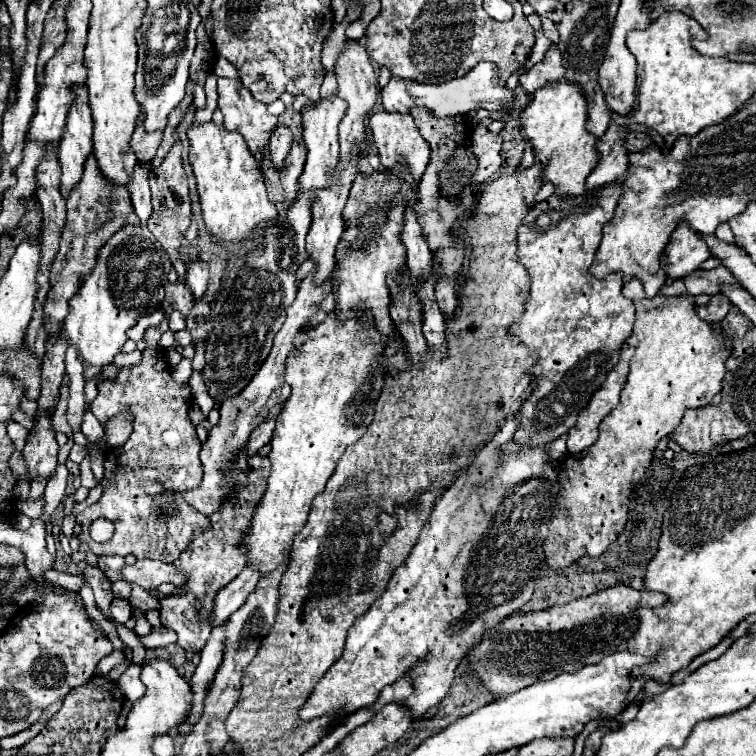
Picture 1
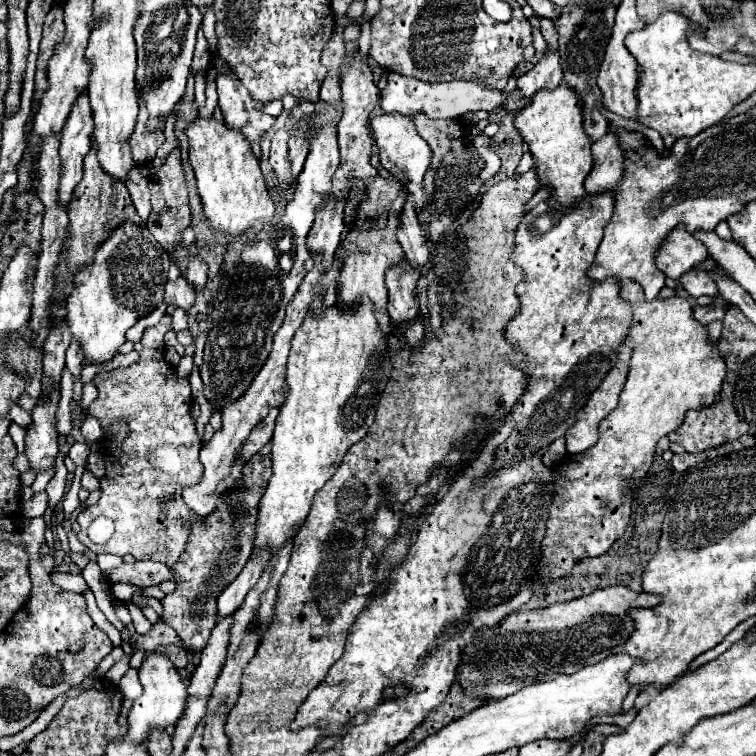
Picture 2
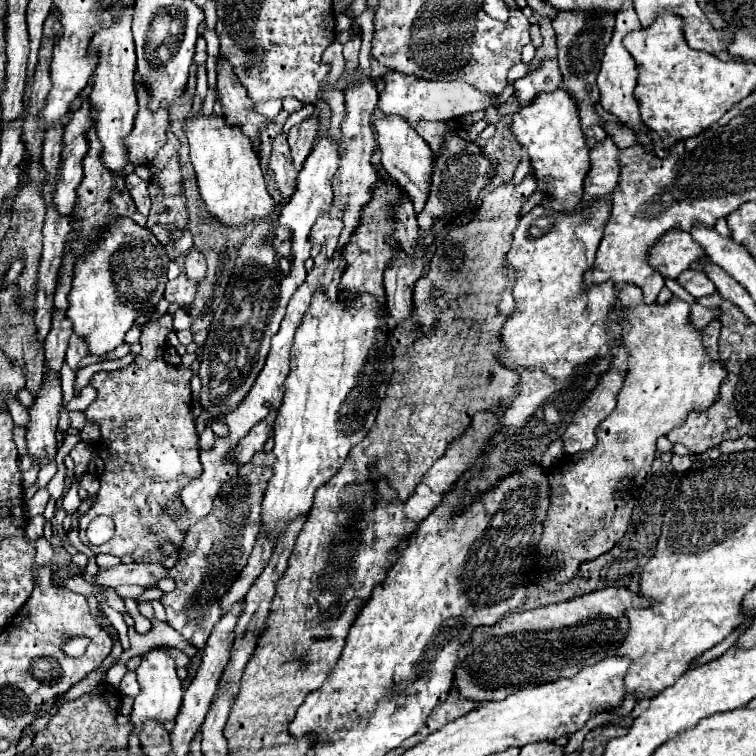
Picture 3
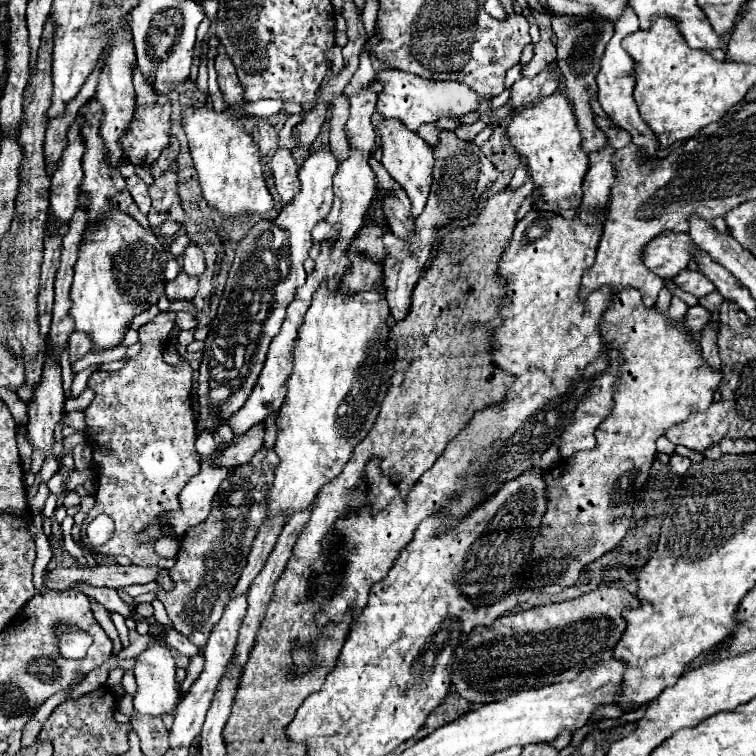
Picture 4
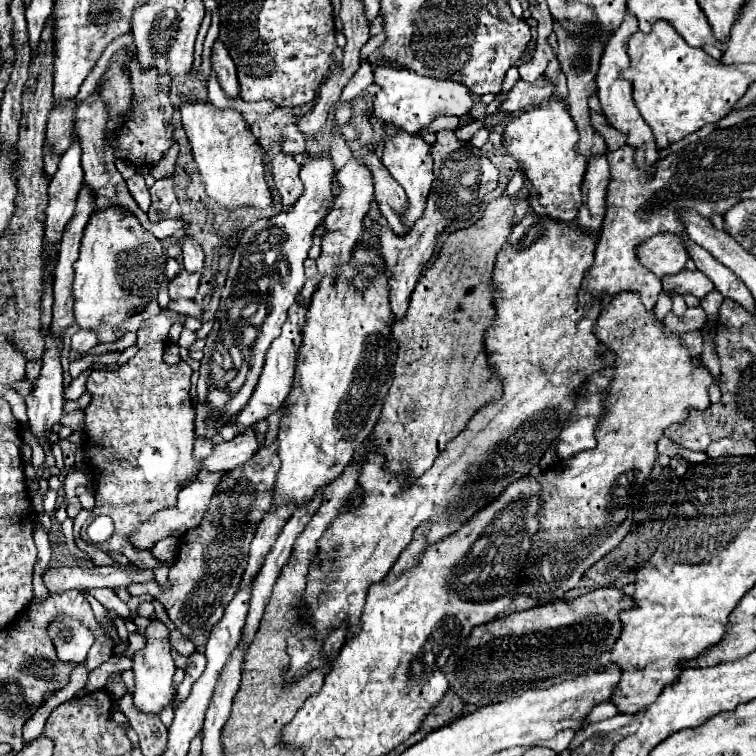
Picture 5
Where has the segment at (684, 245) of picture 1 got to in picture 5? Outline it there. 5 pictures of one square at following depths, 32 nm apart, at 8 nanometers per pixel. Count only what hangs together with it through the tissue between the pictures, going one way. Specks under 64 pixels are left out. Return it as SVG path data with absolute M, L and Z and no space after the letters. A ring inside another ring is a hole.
M656 234L636 246L636 256L644 268L656 276L676 274L686 266L688 252L678 234Z

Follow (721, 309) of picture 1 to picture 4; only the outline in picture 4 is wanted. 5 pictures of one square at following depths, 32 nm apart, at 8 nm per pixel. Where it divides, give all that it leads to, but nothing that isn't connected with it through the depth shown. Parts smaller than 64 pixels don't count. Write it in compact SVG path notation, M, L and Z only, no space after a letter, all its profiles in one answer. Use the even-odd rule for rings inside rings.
M698 304L698 306L688 308L682 328L688 328L690 332L700 332L708 320L710 320L710 312Z

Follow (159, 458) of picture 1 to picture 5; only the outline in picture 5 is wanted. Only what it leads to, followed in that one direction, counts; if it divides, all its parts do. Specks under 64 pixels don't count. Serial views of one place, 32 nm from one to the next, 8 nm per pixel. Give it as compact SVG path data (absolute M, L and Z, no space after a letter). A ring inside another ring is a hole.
M162 310L158 316L142 322L136 332L138 354L124 366L108 372L92 372L86 388L92 400L84 424L84 444L88 450L88 464L92 466L96 508L92 518L110 516L114 520L114 534L98 544L100 550L120 552L139 567L169 567L173 561L158 562L150 550L134 550L128 534L146 522L154 512L176 504L180 482L188 480L198 462L192 456L194 446L194 406L190 402L190 374L186 362L170 366L162 360L168 344L168 330L178 312Z

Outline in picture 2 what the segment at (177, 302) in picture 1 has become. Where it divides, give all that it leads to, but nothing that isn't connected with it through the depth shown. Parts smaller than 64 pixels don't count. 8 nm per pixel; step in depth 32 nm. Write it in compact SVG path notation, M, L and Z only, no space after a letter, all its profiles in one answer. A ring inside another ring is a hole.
M180 276L178 280L166 284L164 302L174 304L174 306L178 306L182 310L188 310L194 304L194 296L196 296L196 290L192 288L192 284L188 284L186 276Z

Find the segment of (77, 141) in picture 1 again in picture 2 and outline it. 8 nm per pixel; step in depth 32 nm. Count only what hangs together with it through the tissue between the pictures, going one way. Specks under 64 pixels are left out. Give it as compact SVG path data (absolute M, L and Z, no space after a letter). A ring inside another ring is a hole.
M80 94L64 124L62 144L60 144L62 170L60 170L58 202L64 208L68 208L68 200L72 200L72 192L76 184L82 180L82 162L90 150L92 130L94 130L94 120L92 120L88 94Z

